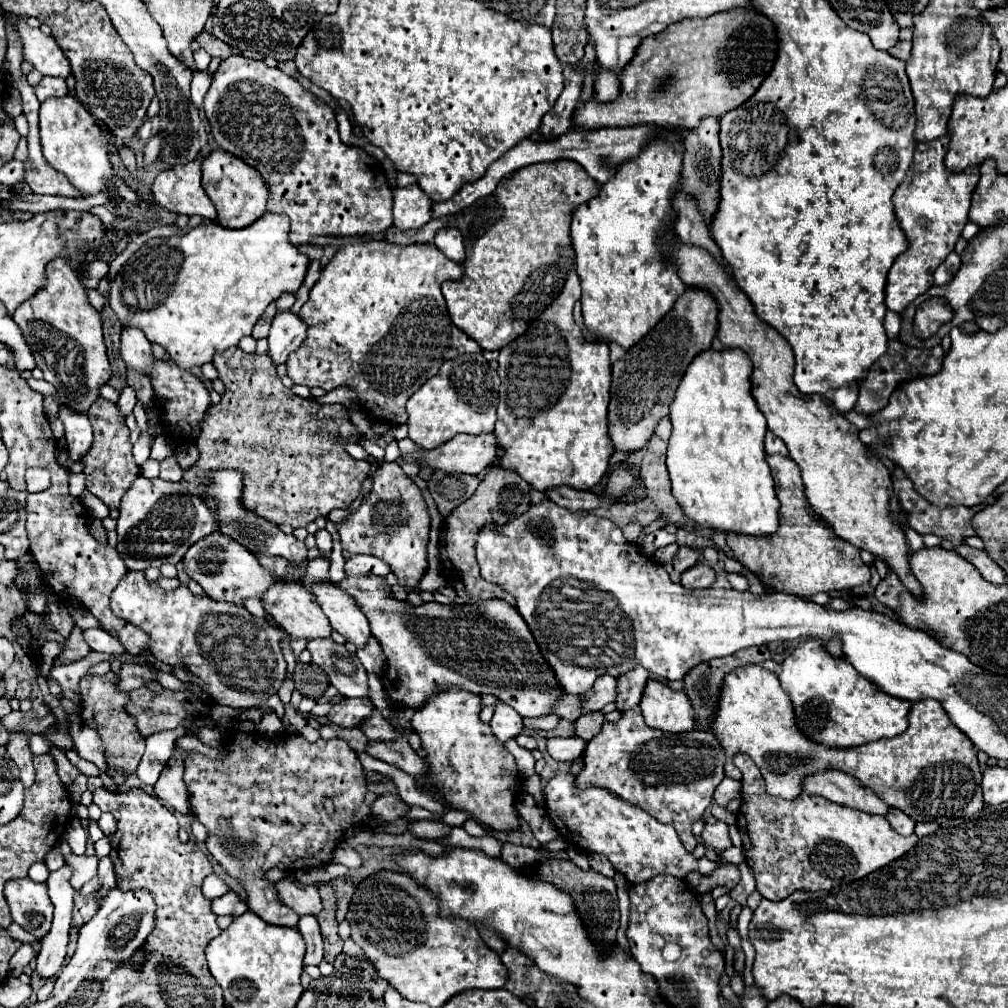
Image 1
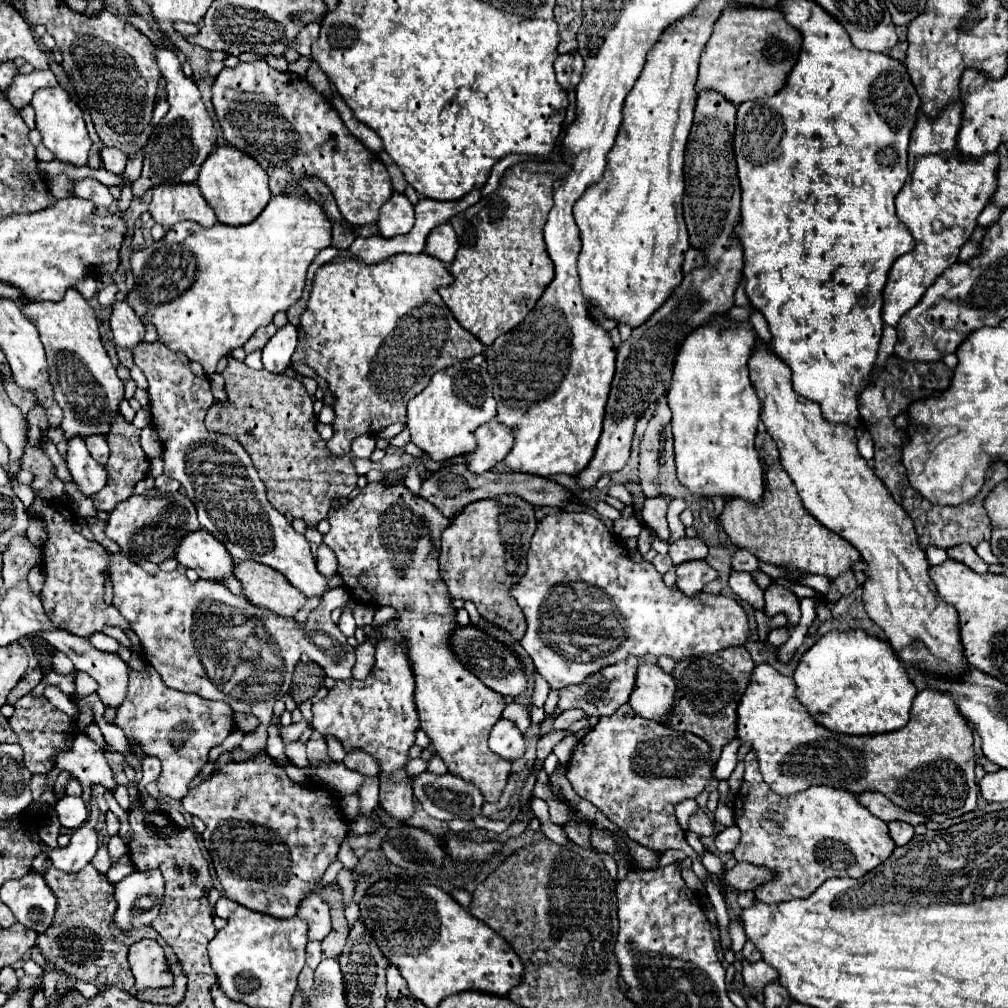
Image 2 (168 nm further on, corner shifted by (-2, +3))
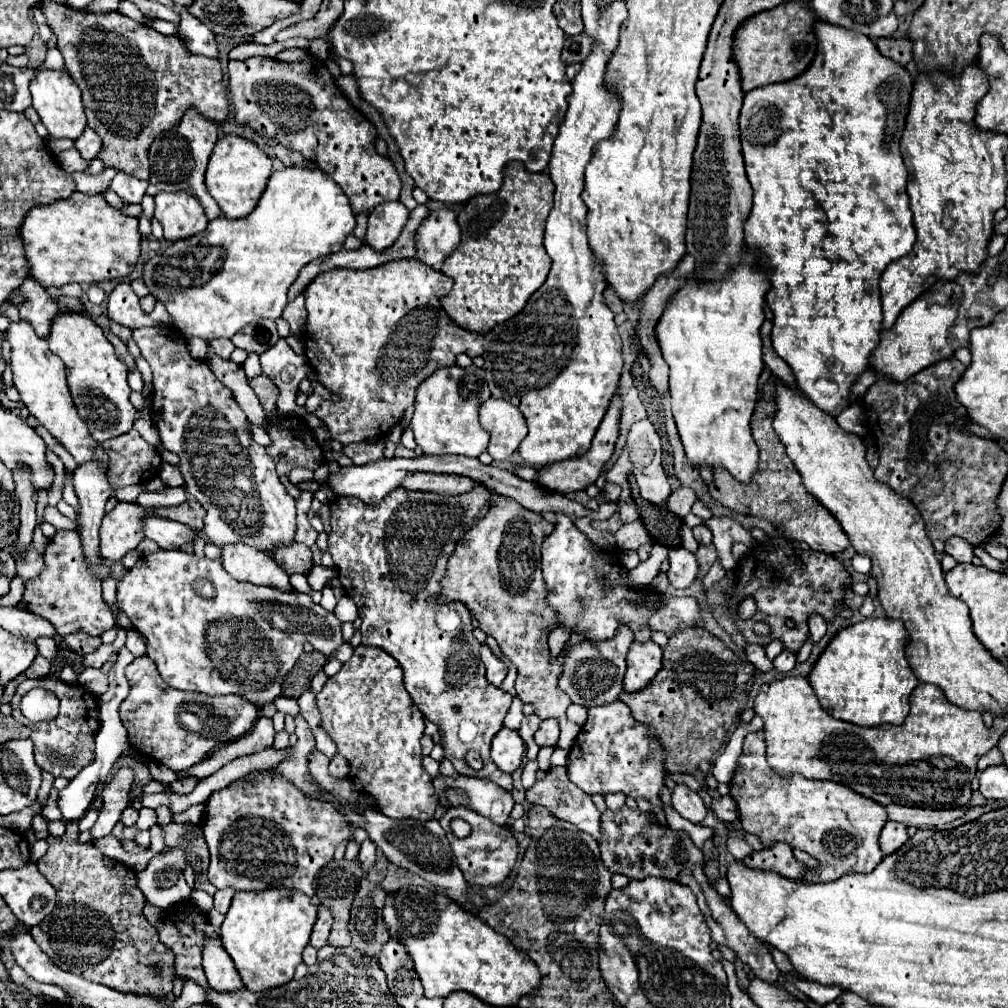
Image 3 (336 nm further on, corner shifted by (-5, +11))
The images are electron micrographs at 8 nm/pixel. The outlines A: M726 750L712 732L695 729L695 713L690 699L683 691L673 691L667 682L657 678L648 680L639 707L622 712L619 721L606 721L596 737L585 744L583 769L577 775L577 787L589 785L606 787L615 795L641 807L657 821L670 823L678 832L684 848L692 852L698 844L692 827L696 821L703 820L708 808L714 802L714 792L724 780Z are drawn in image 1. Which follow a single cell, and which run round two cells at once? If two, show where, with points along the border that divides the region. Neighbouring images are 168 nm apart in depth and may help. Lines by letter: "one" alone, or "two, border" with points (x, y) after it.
A: two, border (639, 705), (643, 719), (654, 728), (668, 732), (685, 732), (694, 729)

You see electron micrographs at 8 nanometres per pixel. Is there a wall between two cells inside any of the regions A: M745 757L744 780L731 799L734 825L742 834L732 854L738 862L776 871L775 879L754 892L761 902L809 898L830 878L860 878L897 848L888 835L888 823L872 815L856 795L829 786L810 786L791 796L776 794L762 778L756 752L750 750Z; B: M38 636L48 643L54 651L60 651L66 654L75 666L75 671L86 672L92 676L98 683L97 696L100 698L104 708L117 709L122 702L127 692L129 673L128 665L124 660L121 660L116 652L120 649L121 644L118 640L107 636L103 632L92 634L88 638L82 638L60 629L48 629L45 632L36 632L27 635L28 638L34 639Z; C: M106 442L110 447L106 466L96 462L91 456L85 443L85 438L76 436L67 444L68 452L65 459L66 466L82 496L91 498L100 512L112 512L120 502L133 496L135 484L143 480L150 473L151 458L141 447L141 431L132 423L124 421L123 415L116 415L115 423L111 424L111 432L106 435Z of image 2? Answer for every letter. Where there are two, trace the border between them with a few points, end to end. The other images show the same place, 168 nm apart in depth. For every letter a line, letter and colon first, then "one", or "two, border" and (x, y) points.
A: one
B: two, border (87, 638), (97, 649), (115, 653)
C: two, border (105, 466), (106, 481), (92, 498)

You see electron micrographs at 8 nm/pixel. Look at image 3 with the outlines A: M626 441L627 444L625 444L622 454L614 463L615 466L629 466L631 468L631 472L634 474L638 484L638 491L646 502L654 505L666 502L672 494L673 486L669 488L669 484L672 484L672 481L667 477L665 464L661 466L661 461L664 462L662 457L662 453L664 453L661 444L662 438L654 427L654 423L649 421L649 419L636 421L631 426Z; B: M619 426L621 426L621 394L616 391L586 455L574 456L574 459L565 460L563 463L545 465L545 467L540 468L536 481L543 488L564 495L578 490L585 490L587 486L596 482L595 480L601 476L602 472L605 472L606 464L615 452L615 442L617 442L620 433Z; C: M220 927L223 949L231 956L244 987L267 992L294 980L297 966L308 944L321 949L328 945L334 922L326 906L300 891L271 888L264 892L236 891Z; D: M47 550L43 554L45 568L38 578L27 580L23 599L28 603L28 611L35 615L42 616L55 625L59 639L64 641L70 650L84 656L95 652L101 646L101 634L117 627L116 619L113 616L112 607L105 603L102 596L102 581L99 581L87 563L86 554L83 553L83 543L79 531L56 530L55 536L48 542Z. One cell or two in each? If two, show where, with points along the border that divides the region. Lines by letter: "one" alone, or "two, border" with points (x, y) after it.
A: one
B: one
C: two, border (317, 904), (316, 918), (308, 943)
D: two, border (99, 637), (89, 635), (84, 631), (72, 631), (59, 638)

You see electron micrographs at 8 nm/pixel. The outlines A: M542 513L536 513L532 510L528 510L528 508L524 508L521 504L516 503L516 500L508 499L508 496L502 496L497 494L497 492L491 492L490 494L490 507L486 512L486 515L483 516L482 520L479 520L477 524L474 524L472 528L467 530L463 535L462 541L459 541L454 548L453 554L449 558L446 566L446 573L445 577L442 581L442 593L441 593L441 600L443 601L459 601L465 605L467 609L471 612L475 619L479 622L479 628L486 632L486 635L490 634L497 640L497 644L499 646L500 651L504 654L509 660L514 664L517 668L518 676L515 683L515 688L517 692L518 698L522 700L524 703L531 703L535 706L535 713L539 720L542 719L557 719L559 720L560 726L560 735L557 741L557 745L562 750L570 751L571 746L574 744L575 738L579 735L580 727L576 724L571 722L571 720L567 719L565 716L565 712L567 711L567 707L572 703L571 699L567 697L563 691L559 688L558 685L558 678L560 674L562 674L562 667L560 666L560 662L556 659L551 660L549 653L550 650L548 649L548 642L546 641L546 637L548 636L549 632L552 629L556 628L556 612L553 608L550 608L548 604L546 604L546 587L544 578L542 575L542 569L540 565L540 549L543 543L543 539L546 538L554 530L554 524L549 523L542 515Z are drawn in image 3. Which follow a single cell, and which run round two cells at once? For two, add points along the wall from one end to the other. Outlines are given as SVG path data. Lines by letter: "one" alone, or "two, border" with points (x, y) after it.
A: one

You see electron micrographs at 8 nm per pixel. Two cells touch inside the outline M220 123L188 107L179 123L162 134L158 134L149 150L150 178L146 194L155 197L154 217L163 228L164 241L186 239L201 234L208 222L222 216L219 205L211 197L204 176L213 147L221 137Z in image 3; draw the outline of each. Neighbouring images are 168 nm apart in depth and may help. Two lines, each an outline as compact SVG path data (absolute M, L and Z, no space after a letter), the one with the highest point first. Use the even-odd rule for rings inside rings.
M188 107L180 118L179 123L162 134L158 134L151 143L149 150L150 178L146 194L155 197L157 193L185 191L195 199L199 199L209 221L222 216L219 205L211 197L205 185L204 176L213 147L221 137L220 123L207 119L207 116Z
M185 191L164 192L155 195L154 217L163 228L164 241L186 239L207 229L208 218L199 199Z

